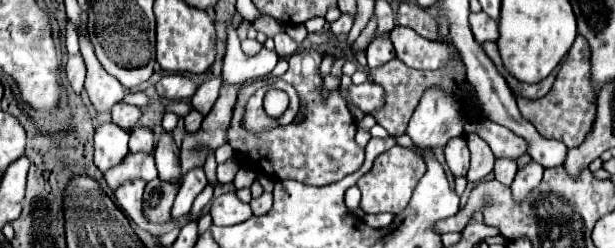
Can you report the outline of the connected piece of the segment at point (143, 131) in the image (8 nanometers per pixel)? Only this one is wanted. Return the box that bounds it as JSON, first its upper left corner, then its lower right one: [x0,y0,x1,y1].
[129,126,155,152]

